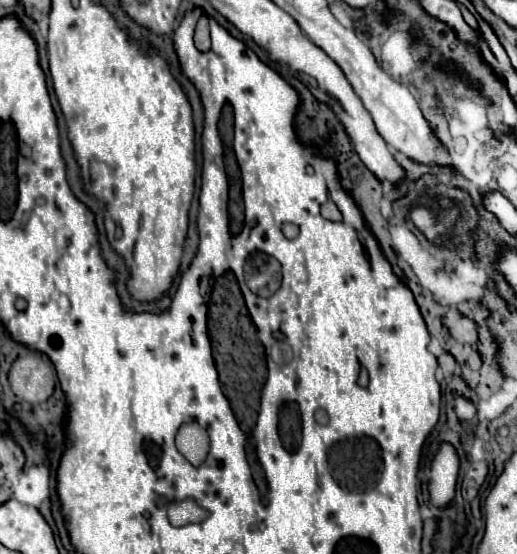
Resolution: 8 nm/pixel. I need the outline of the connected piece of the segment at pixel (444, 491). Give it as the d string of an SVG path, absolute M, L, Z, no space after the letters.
M441 443L437 453L431 459L429 469L429 501L431 507L445 509L453 503L455 491L457 491L457 477L459 477L459 465L461 459L453 445Z

